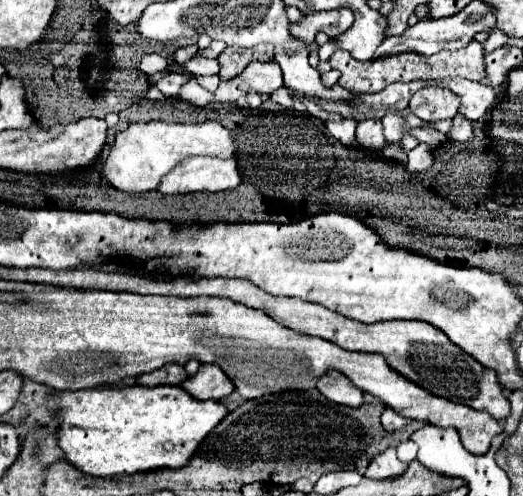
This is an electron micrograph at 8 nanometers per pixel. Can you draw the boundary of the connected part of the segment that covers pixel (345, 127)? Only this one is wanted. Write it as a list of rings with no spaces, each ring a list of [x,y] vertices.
[[[342,120],[342,122],[324,122],[328,132],[340,140],[344,146],[348,146],[354,140],[354,132],[356,132],[356,124],[354,120]]]

